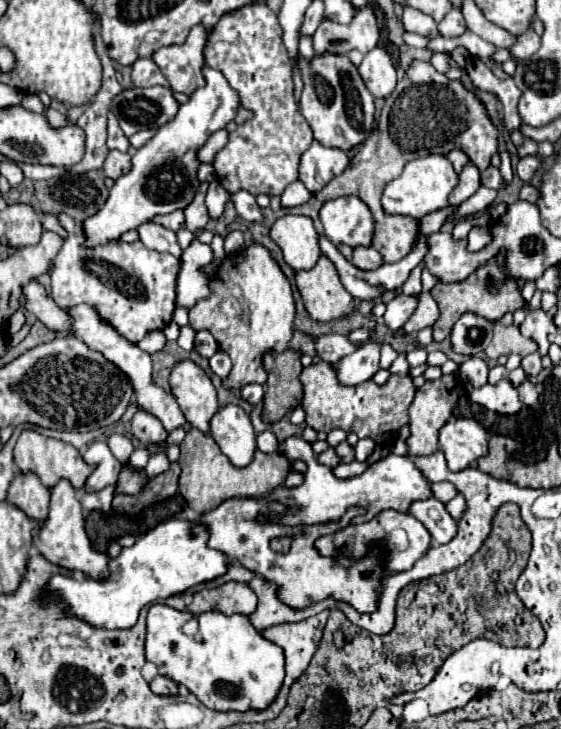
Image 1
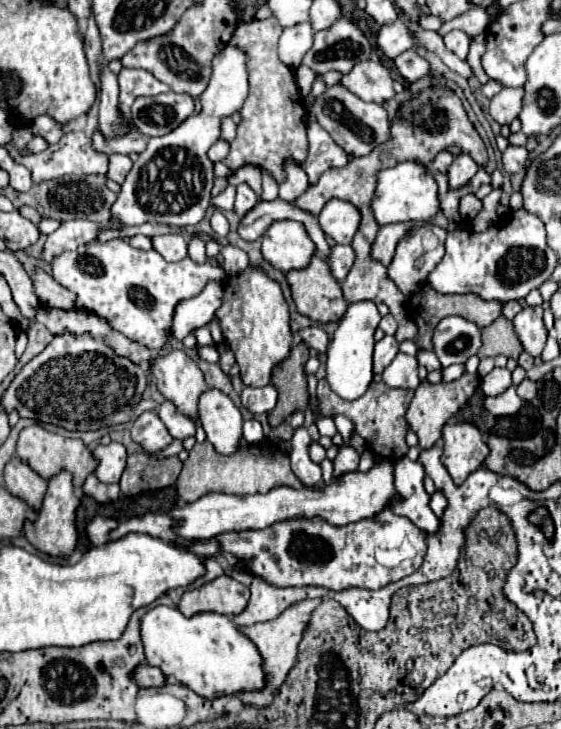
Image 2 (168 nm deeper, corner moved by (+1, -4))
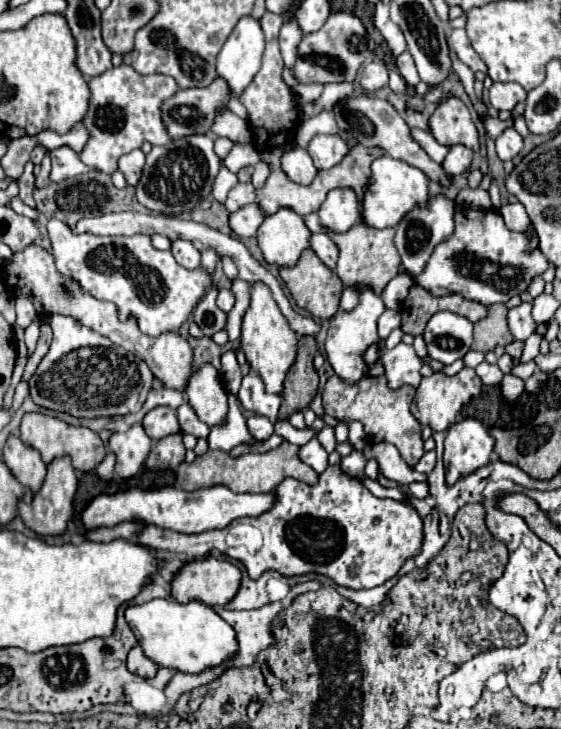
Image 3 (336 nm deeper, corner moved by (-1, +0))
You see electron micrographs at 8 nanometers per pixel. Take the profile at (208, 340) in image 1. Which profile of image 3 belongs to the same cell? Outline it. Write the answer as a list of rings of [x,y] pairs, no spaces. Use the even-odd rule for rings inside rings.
[[[219,289],[219,295],[217,295],[217,307],[219,307],[221,311],[229,313],[233,305],[235,305],[233,291],[231,291],[231,289]]]

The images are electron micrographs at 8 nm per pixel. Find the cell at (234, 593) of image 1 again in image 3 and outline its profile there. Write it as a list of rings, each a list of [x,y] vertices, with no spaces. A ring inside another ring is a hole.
[[[207,555],[205,559],[195,559],[195,561],[185,563],[175,573],[175,577],[171,581],[171,597],[179,603],[197,599],[207,605],[225,605],[235,597],[235,593],[239,589],[239,581],[241,581],[241,571],[231,561]]]

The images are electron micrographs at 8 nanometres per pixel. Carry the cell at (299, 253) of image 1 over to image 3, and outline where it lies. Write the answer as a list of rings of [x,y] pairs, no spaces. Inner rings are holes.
[[[279,209],[265,217],[257,231],[259,249],[263,259],[271,265],[293,267],[301,253],[309,247],[311,231],[303,223],[303,217],[291,209]]]

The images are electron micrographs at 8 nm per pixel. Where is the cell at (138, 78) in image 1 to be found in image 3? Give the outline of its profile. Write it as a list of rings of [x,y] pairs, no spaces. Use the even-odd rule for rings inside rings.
[[[119,65],[93,77],[89,81],[89,91],[89,109],[83,117],[89,141],[79,153],[79,159],[85,165],[111,175],[117,171],[119,157],[139,149],[145,141],[151,145],[169,145],[173,141],[161,119],[161,105],[179,91],[173,77],[163,73],[139,75],[133,67]]]

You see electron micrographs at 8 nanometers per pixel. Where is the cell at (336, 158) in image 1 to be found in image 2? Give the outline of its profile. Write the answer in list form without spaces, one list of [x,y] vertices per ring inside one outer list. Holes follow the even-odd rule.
[[[315,121],[307,123],[307,135],[309,135],[309,155],[303,163],[303,169],[309,177],[309,183],[317,183],[319,177],[333,167],[345,167],[349,163],[347,153],[335,145],[335,141],[329,137],[329,133]]]

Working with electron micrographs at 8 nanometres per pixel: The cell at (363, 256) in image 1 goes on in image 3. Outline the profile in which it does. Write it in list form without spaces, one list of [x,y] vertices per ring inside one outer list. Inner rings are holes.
[[[313,233],[309,239],[311,249],[317,253],[317,257],[331,269],[335,271],[337,267],[337,245],[333,245],[333,241],[329,239],[327,233]]]

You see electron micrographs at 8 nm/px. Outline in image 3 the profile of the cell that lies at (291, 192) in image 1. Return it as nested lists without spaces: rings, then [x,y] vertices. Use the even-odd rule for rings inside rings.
[[[297,147],[293,151],[285,151],[283,159],[281,159],[281,167],[291,181],[301,183],[301,185],[309,185],[313,181],[313,177],[317,175],[313,161],[303,147]]]

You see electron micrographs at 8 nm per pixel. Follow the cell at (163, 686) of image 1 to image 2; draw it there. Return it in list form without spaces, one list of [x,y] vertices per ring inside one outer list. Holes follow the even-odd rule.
[[[139,665],[135,669],[135,681],[141,687],[163,687],[165,685],[165,677],[161,669],[155,669],[151,665]]]

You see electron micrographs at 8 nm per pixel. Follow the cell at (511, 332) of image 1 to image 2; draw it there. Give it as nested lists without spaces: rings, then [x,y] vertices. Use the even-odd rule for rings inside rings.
[[[503,315],[495,319],[491,325],[483,327],[483,345],[477,353],[479,359],[497,357],[497,355],[517,359],[521,353],[523,353],[523,345],[515,335],[513,323],[507,321]]]

